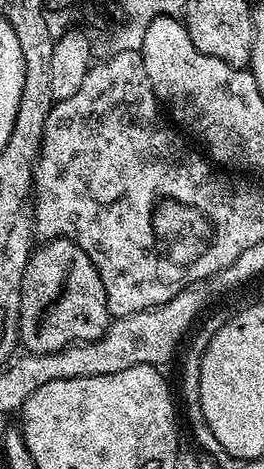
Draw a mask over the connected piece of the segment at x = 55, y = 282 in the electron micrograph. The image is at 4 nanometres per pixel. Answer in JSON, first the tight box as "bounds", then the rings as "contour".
{"bounds":[19,239,111,355],"contour":[[[50,239],[40,245],[41,248],[38,246],[30,254],[21,286],[19,339],[24,350],[35,355],[55,353],[72,346],[75,342],[103,337],[110,325],[111,316],[107,305],[107,293],[103,289],[103,281],[99,277],[97,267],[91,261],[91,257],[87,257],[87,253],[83,253],[83,249],[79,249],[79,245],[74,239]]]}

